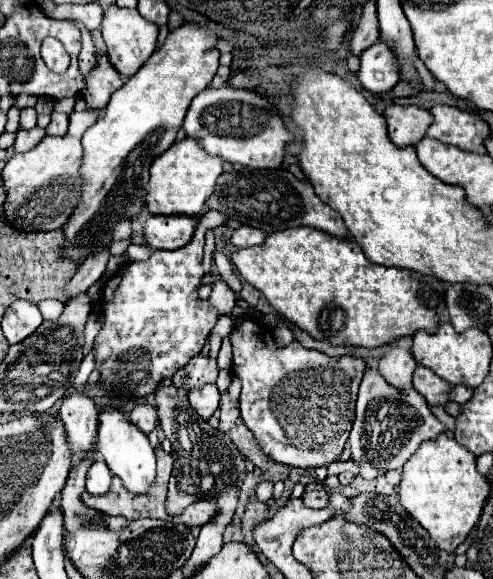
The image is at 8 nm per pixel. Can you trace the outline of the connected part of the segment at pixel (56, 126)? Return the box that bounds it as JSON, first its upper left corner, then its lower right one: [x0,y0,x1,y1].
[46,113,68,137]

